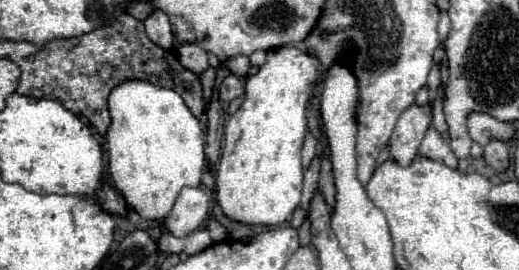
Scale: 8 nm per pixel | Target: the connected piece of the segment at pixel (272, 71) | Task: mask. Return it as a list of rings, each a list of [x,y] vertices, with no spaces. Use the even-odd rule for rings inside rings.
[[[279,47],[267,51],[267,63],[257,75],[245,79],[245,101],[237,113],[225,123],[223,151],[219,165],[215,169],[217,201],[225,217],[245,223],[245,225],[281,225],[289,221],[293,211],[299,207],[303,189],[303,167],[301,167],[301,147],[307,131],[305,109],[311,95],[317,91],[315,81],[319,77],[319,61],[295,47]]]

